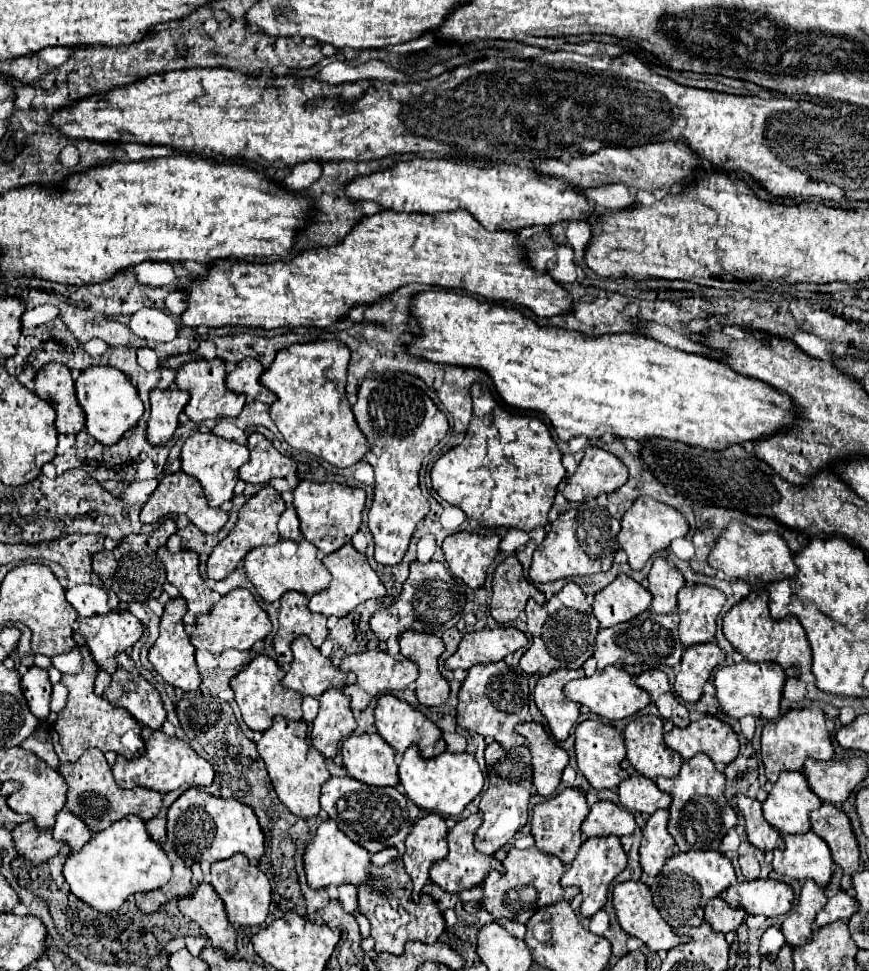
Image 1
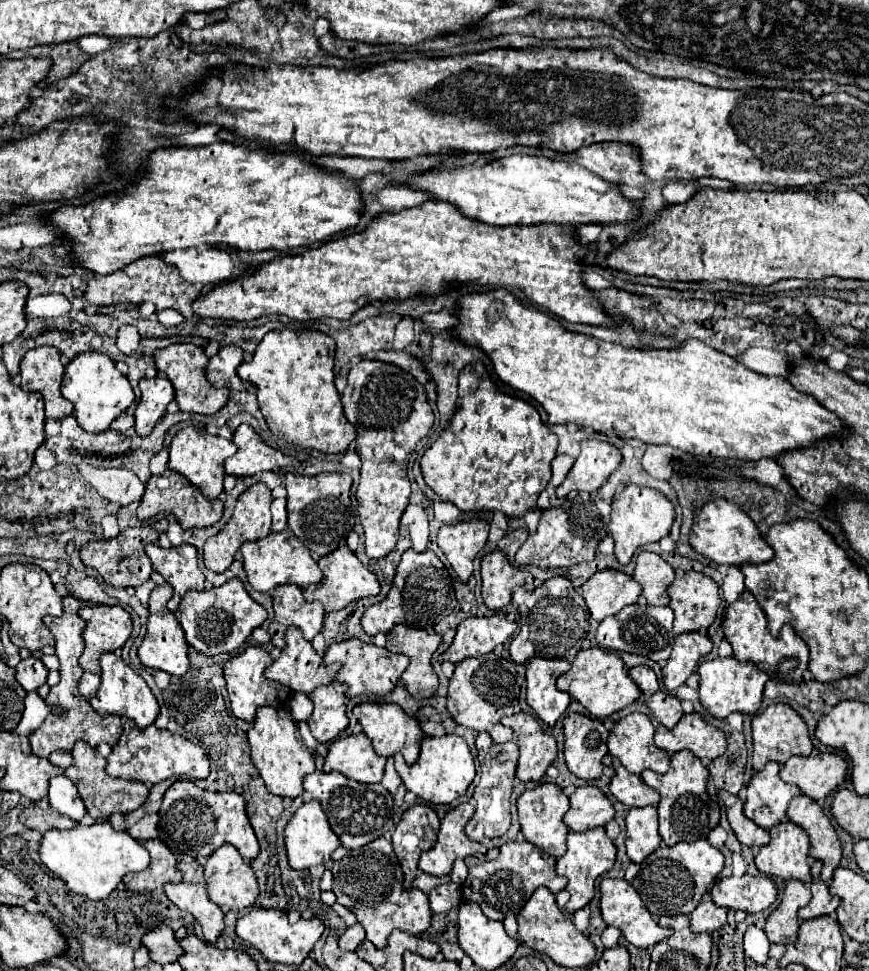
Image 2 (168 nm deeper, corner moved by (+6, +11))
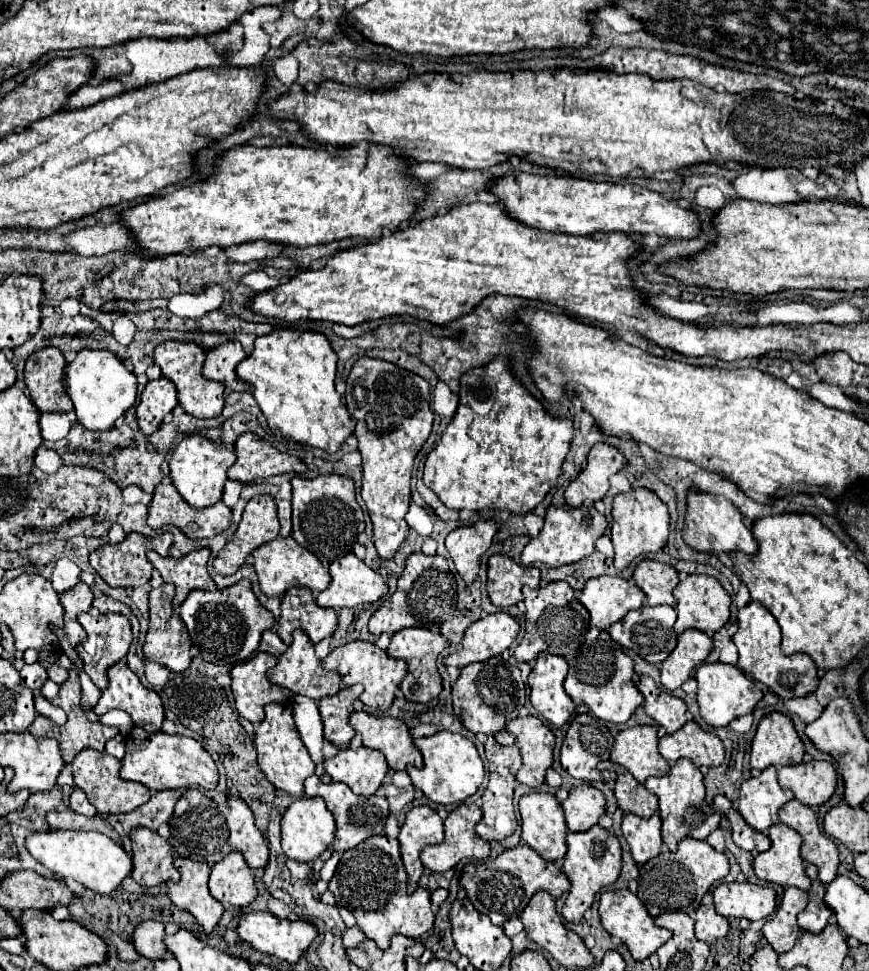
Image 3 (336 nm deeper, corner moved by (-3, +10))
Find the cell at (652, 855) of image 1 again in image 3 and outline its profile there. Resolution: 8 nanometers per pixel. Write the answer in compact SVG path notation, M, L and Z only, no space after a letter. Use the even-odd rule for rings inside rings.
M625 815L623 823L623 837L629 843L631 855L635 863L647 863L655 855L661 853L661 817L653 815L649 819L639 819L637 815Z

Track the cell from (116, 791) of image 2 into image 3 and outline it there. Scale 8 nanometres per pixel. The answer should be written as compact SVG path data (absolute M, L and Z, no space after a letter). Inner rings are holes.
M83 749L75 759L73 759L73 779L75 785L85 791L89 803L93 803L93 807L97 809L99 815L105 813L129 813L137 807L141 807L143 803L149 801L151 791L141 785L141 783L133 783L133 781L123 781L119 777L119 769L121 769L121 761L107 755L107 753L99 753L93 749Z

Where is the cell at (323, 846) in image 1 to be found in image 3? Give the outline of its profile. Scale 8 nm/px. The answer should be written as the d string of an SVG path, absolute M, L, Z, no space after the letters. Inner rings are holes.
M301 797L295 799L281 817L281 847L283 853L295 861L313 861L317 859L331 843L335 835L335 821L323 799L317 797Z

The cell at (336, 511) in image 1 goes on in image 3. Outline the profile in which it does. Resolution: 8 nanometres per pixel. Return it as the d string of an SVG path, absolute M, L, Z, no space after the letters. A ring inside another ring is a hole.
M319 475L315 479L293 477L293 531L291 537L311 551L319 561L337 561L351 553L357 535L365 531L363 511L355 499L355 485L351 477Z

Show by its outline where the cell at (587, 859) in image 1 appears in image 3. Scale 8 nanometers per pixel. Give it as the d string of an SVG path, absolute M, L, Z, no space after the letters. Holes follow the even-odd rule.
M595 825L591 827L589 831L583 831L583 833L567 833L567 855L565 855L565 863L563 863L563 873L567 875L567 879L571 881L571 891L569 891L569 897L561 909L563 913L563 919L569 921L569 923L577 923L583 919L583 913L591 907L595 895L607 887L607 885L613 885L621 873L621 845L619 845L619 839Z

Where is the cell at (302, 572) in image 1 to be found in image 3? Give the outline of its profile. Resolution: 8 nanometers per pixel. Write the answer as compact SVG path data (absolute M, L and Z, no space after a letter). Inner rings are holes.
M277 537L275 541L269 541L269 543L261 545L261 547L257 547L253 551L253 557L255 557L253 567L257 571L261 591L267 597L283 595L291 587L307 587L307 589L319 593L319 591L325 591L329 587L329 583L331 583L329 569L323 567L323 563L313 553L309 553L307 549L297 545L293 537Z

